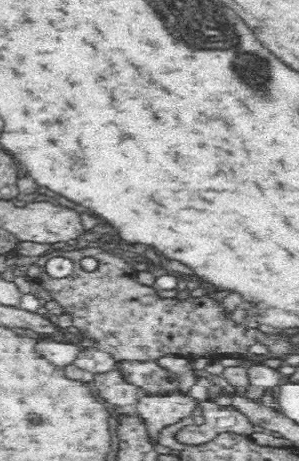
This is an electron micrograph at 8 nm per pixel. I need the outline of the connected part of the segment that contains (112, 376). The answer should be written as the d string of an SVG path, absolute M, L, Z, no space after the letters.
M115 369L95 374L94 381L100 397L110 404L134 404L142 394L138 387L125 383L121 374Z

